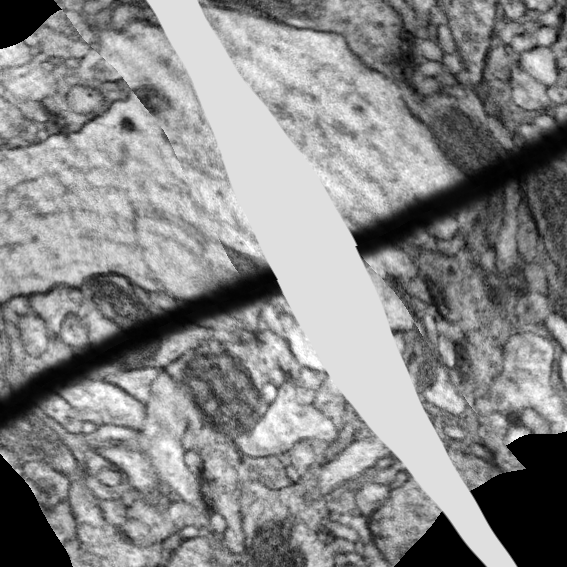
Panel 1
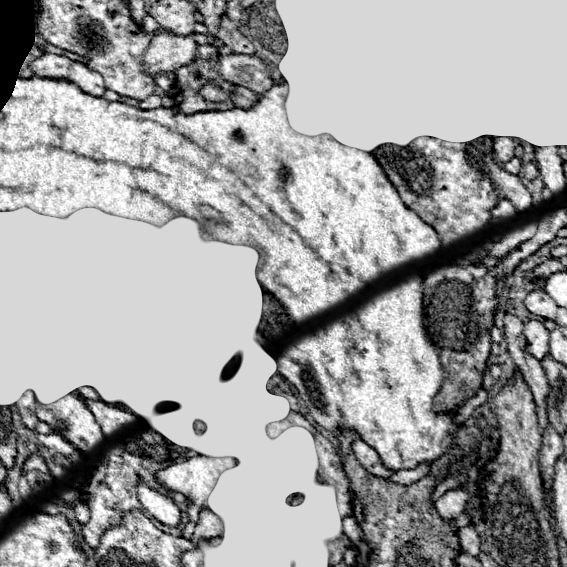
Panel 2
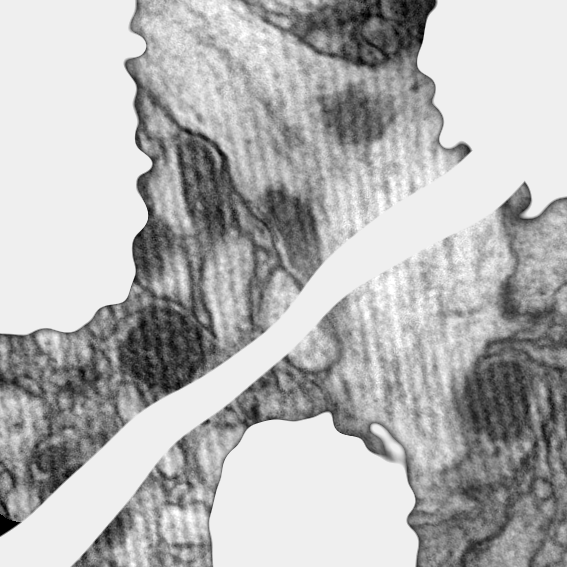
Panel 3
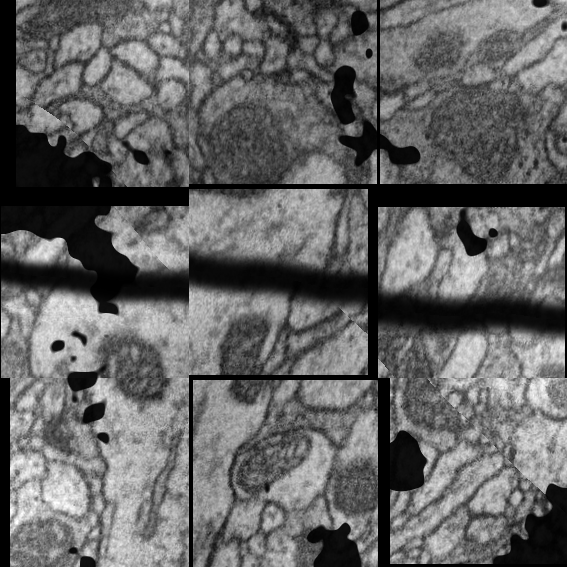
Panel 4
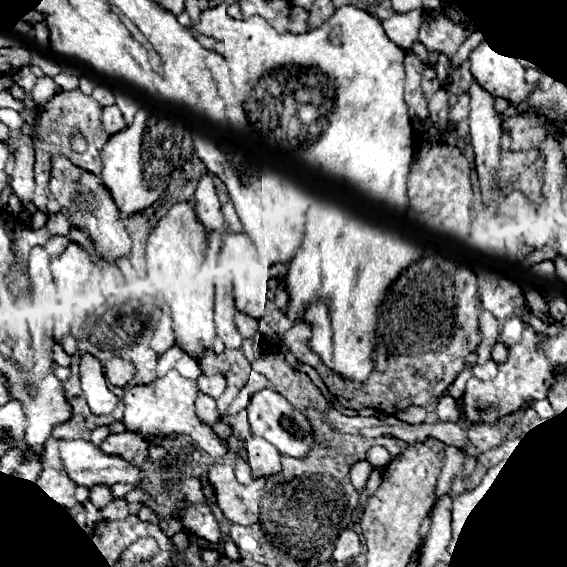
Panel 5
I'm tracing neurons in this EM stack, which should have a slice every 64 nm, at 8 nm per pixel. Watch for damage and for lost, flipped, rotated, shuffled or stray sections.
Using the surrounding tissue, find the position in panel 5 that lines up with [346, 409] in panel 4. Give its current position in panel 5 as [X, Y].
[147, 231]

